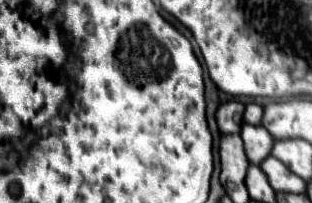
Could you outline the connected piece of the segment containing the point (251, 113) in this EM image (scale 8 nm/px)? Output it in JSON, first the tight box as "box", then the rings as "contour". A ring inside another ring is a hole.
{"box":[243,102,263,124],"contour":[[[251,102],[251,104],[247,104],[247,106],[245,106],[243,120],[245,120],[247,124],[261,124],[261,116],[263,116],[263,108],[261,108],[259,104]]]}

